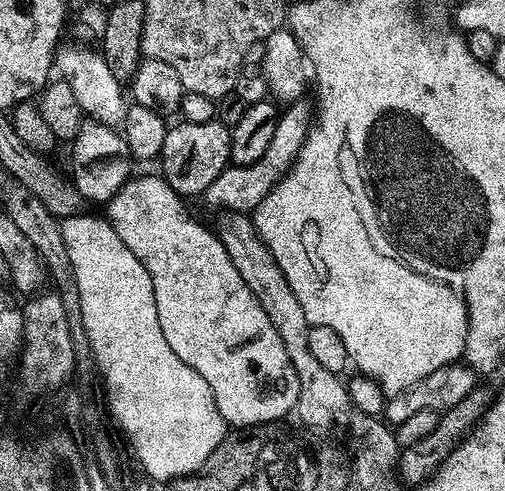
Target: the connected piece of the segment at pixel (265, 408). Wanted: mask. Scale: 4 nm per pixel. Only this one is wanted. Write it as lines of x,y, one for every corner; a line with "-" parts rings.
143,174
140,178
128,177
126,184
106,203
105,217
121,236
125,248
145,264
153,280
153,296
157,300
157,320
165,340
185,364
189,364
209,384
213,400
228,427
262,427
262,422
275,422
287,413
292,413
297,404
299,385
297,372
277,336
277,328
269,324
265,308
249,292
249,284
241,280
241,272
233,268
229,252
221,244
214,229
206,230
193,215
187,211
184,199
170,187
166,177

